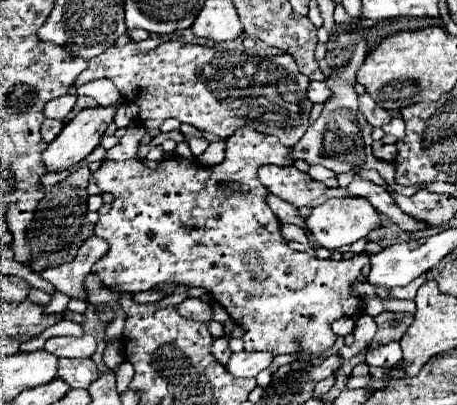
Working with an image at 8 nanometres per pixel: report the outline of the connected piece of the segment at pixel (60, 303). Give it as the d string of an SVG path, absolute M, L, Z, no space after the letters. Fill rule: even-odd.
M55 291L55 293L53 293L53 297L51 297L51 303L49 303L49 305L47 305L47 309L45 309L45 313L61 315L61 313L65 313L65 311L67 311L67 303L69 303L69 297L67 297L67 295L63 295L63 293L59 293L59 291Z

